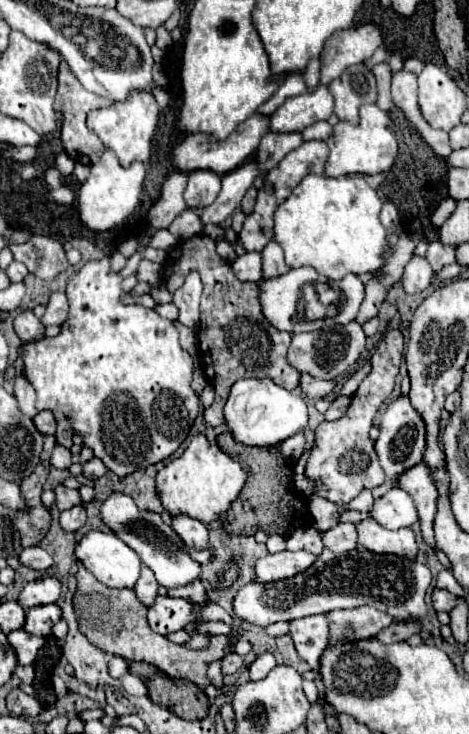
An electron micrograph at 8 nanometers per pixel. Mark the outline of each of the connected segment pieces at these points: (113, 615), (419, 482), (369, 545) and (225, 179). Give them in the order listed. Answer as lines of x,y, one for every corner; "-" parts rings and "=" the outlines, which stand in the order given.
76,562
76,564
78,564
78,572
76,572
78,588
74,594
74,614
78,620
78,628
102,652
116,654
124,658
126,662
148,662
172,678
184,678
184,680
194,682
198,688
204,688
210,684
206,676
206,666
212,660
222,658
234,650
234,648
228,648
230,638
224,638
224,636
210,638
208,648
192,650
184,644
176,644
168,640
166,636
152,632
148,626
146,608
142,606
134,590
108,588
106,584
98,582
96,576
82,566
82,562
=
416,464
414,468
410,468
408,472
404,472
400,476
400,488
406,490
412,498
414,498
414,504
418,508
418,518
420,518
420,532
422,532
422,540
426,546
430,546
436,556
438,556
438,562
442,562
444,566
450,566
448,558
438,550
434,548
434,532
432,532
432,522
434,522
434,516
436,516
436,486
430,478
430,470
426,468
426,464
=
372,518
356,524
358,530
358,546
376,552
376,554
396,554
404,558
416,556
416,538
410,528
386,530
=
256,158
244,162
234,172
222,176
222,190
214,200
214,204
204,208
202,224
220,224
224,218
228,218
240,206
244,192
252,186
256,176
260,176

